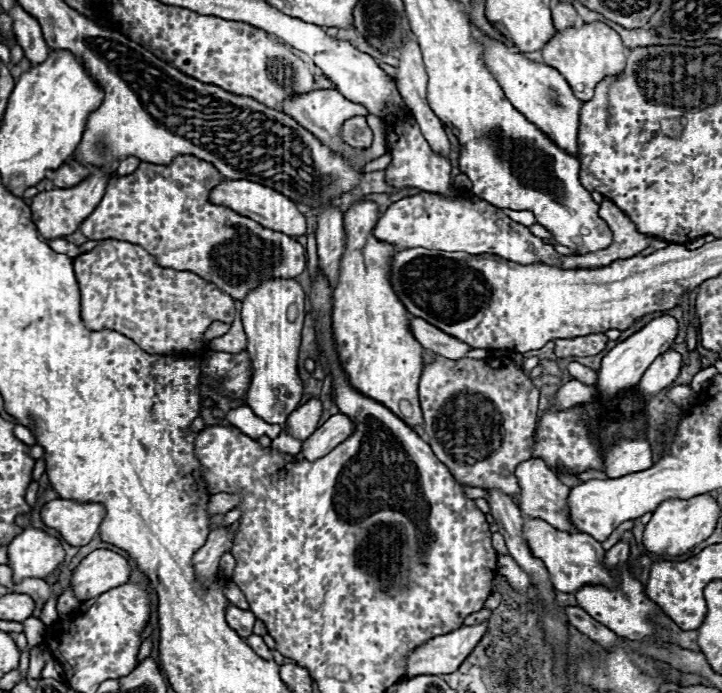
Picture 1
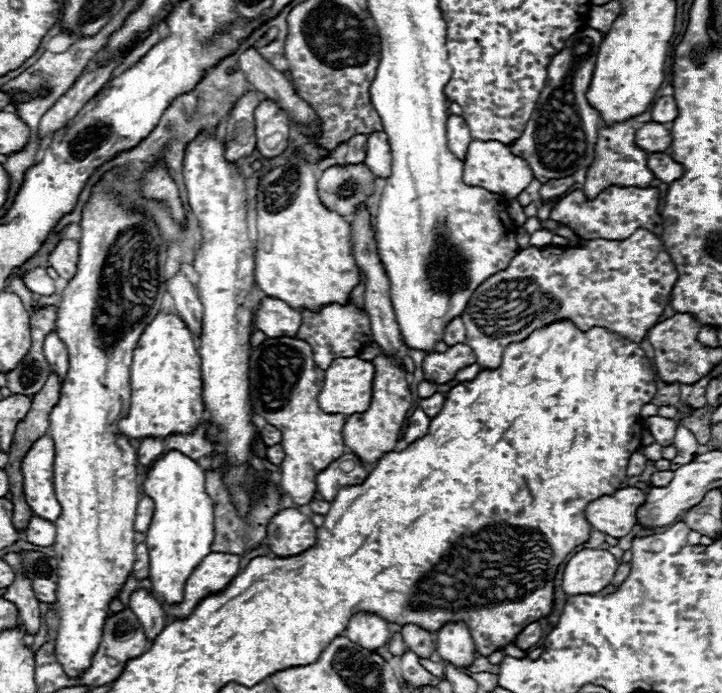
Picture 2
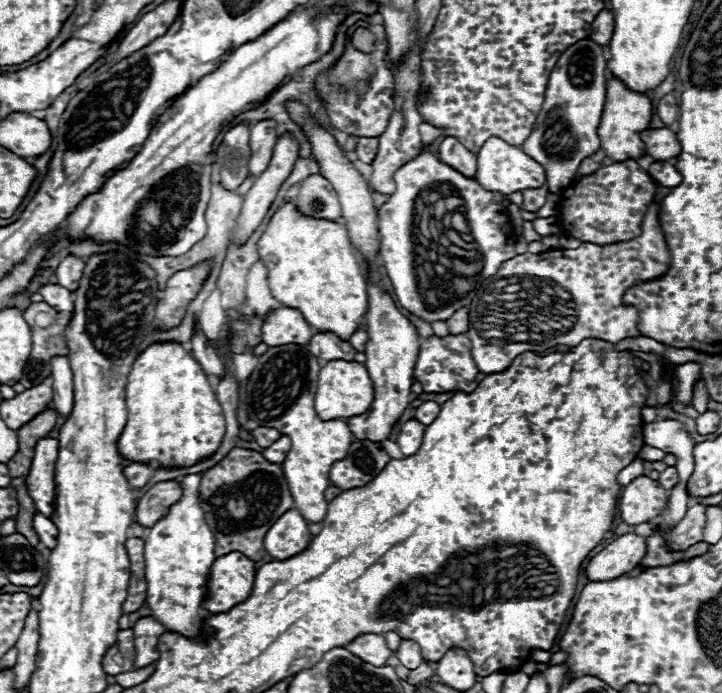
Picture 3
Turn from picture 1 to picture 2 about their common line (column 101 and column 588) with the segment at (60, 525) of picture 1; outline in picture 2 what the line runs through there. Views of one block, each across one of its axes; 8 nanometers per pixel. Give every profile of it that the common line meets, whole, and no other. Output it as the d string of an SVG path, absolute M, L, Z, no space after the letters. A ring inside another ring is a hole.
M622 488L612 496L602 496L586 506L586 520L592 530L612 538L626 536L636 526L636 510L646 500L638 488Z

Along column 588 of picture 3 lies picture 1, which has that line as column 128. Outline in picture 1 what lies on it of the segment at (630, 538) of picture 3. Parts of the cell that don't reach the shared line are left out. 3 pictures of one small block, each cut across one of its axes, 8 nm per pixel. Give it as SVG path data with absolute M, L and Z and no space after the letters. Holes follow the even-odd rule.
M112 550L90 552L72 572L70 586L80 602L96 598L106 590L118 588L130 580L132 566L128 560Z

